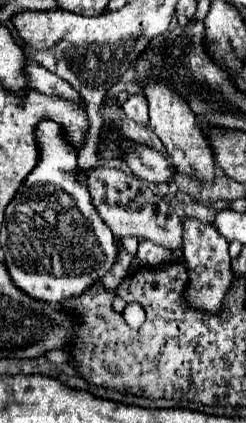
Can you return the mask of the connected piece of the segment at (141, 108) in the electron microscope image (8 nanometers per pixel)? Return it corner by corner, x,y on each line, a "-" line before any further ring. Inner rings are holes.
130,95
128,101
122,105
124,113
140,125
148,125
148,105
142,95

